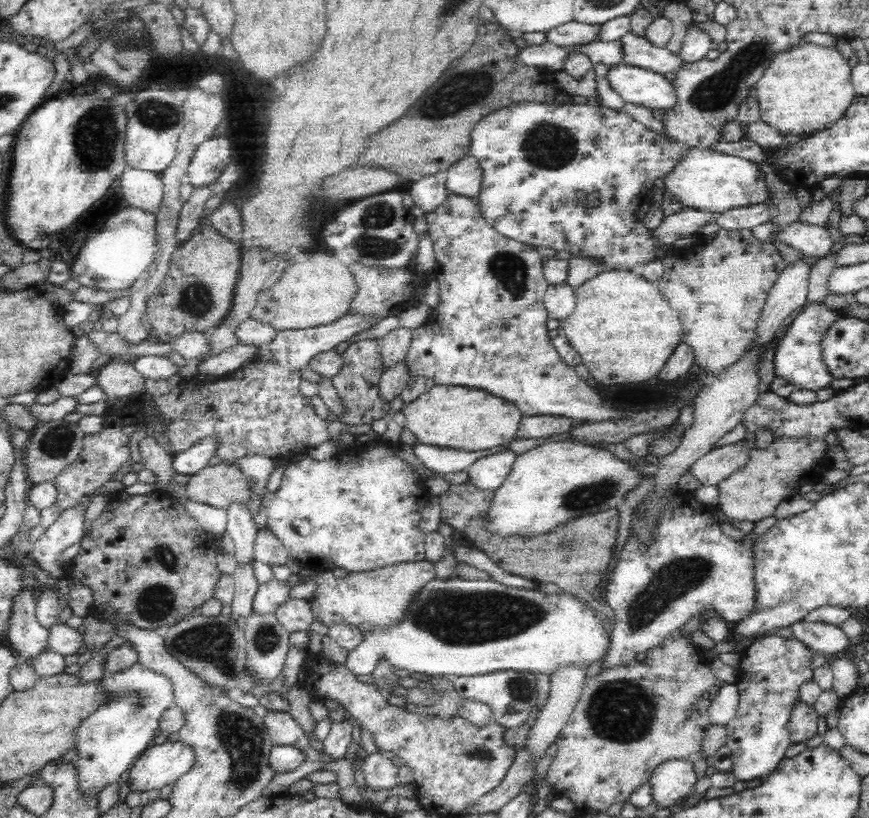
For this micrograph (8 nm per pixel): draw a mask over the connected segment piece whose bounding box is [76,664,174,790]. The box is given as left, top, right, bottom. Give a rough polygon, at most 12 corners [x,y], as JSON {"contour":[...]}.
{"contour":[[142,664],[106,674],[120,694],[78,728],[82,788],[110,786],[174,708]]}

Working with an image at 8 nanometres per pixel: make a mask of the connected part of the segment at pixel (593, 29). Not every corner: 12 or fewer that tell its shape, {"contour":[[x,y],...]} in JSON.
{"contour":[[568,22],[550,30],[558,48],[602,42],[602,24]]}

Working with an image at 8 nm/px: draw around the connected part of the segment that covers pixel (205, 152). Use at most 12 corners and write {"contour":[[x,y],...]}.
{"contour":[[212,136],[188,168],[192,188],[216,184],[232,162],[232,146]]}

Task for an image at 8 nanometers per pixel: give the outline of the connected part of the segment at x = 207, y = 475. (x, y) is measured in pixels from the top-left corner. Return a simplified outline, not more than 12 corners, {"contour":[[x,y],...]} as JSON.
{"contour":[[234,462],[184,478],[184,496],[214,508],[252,494]]}

